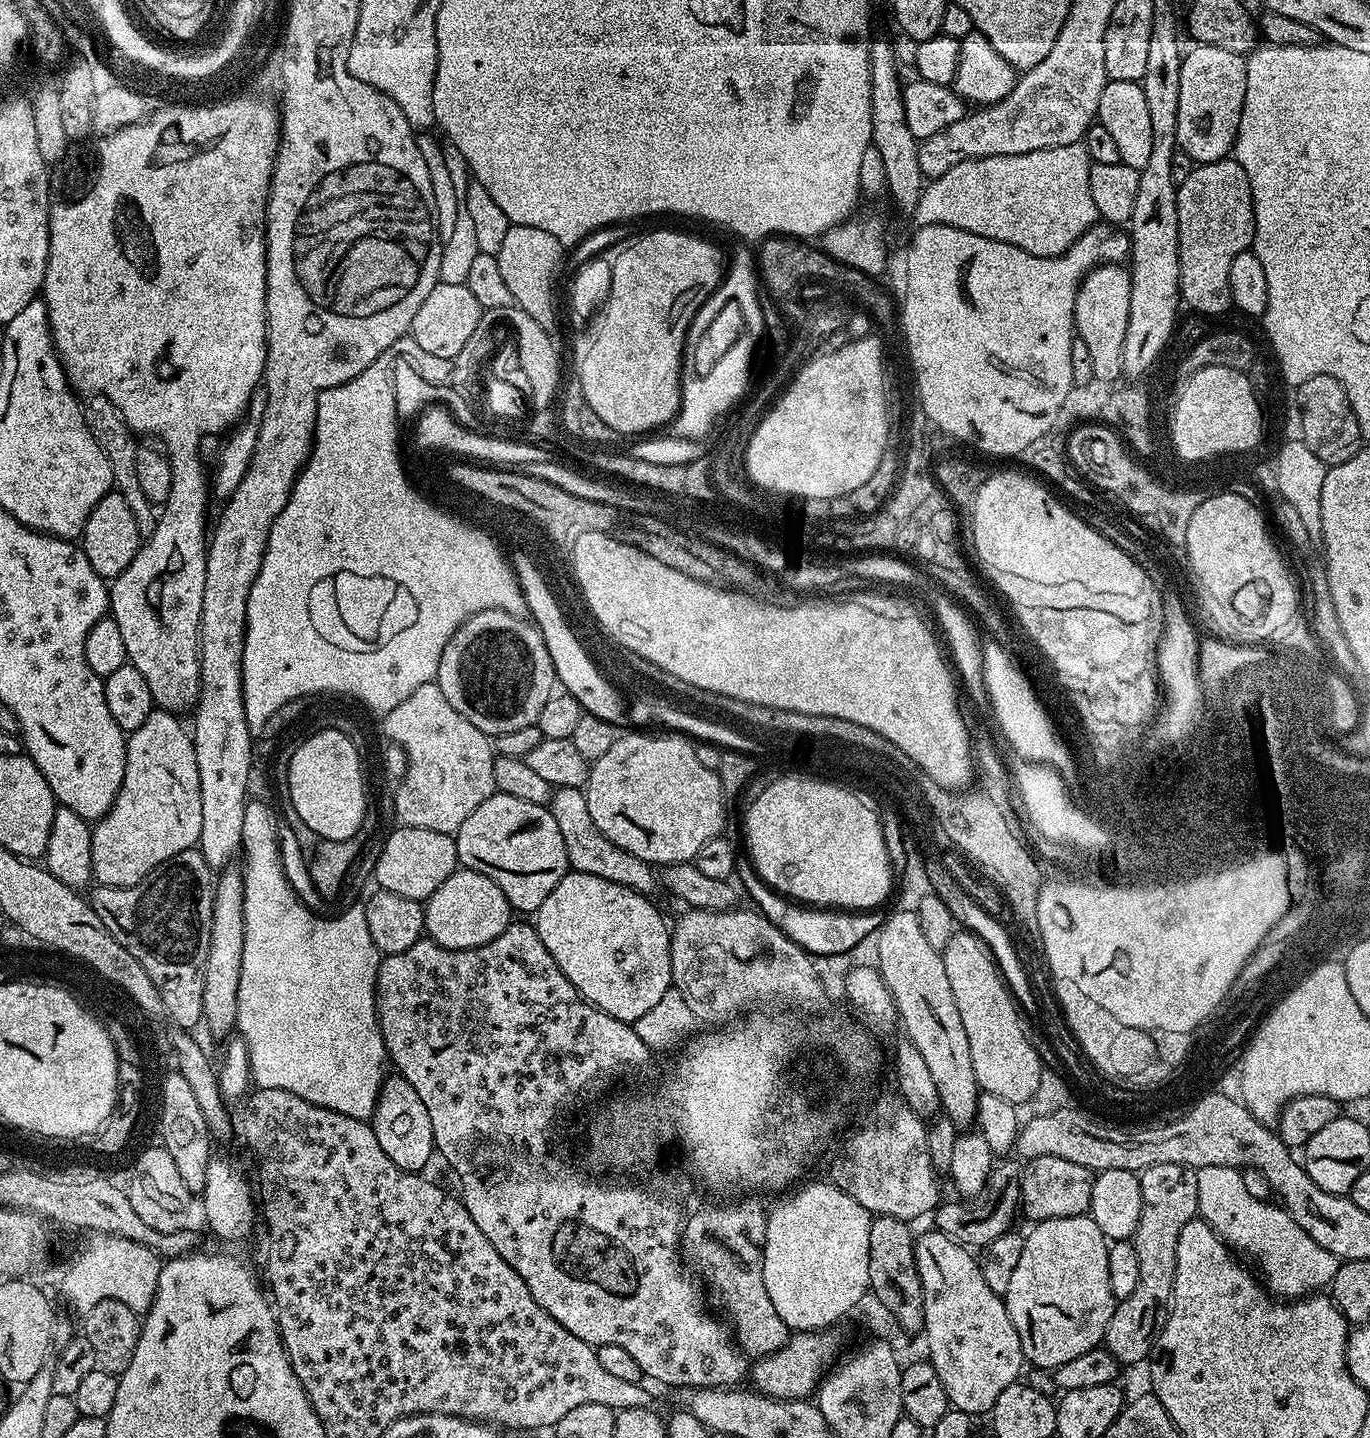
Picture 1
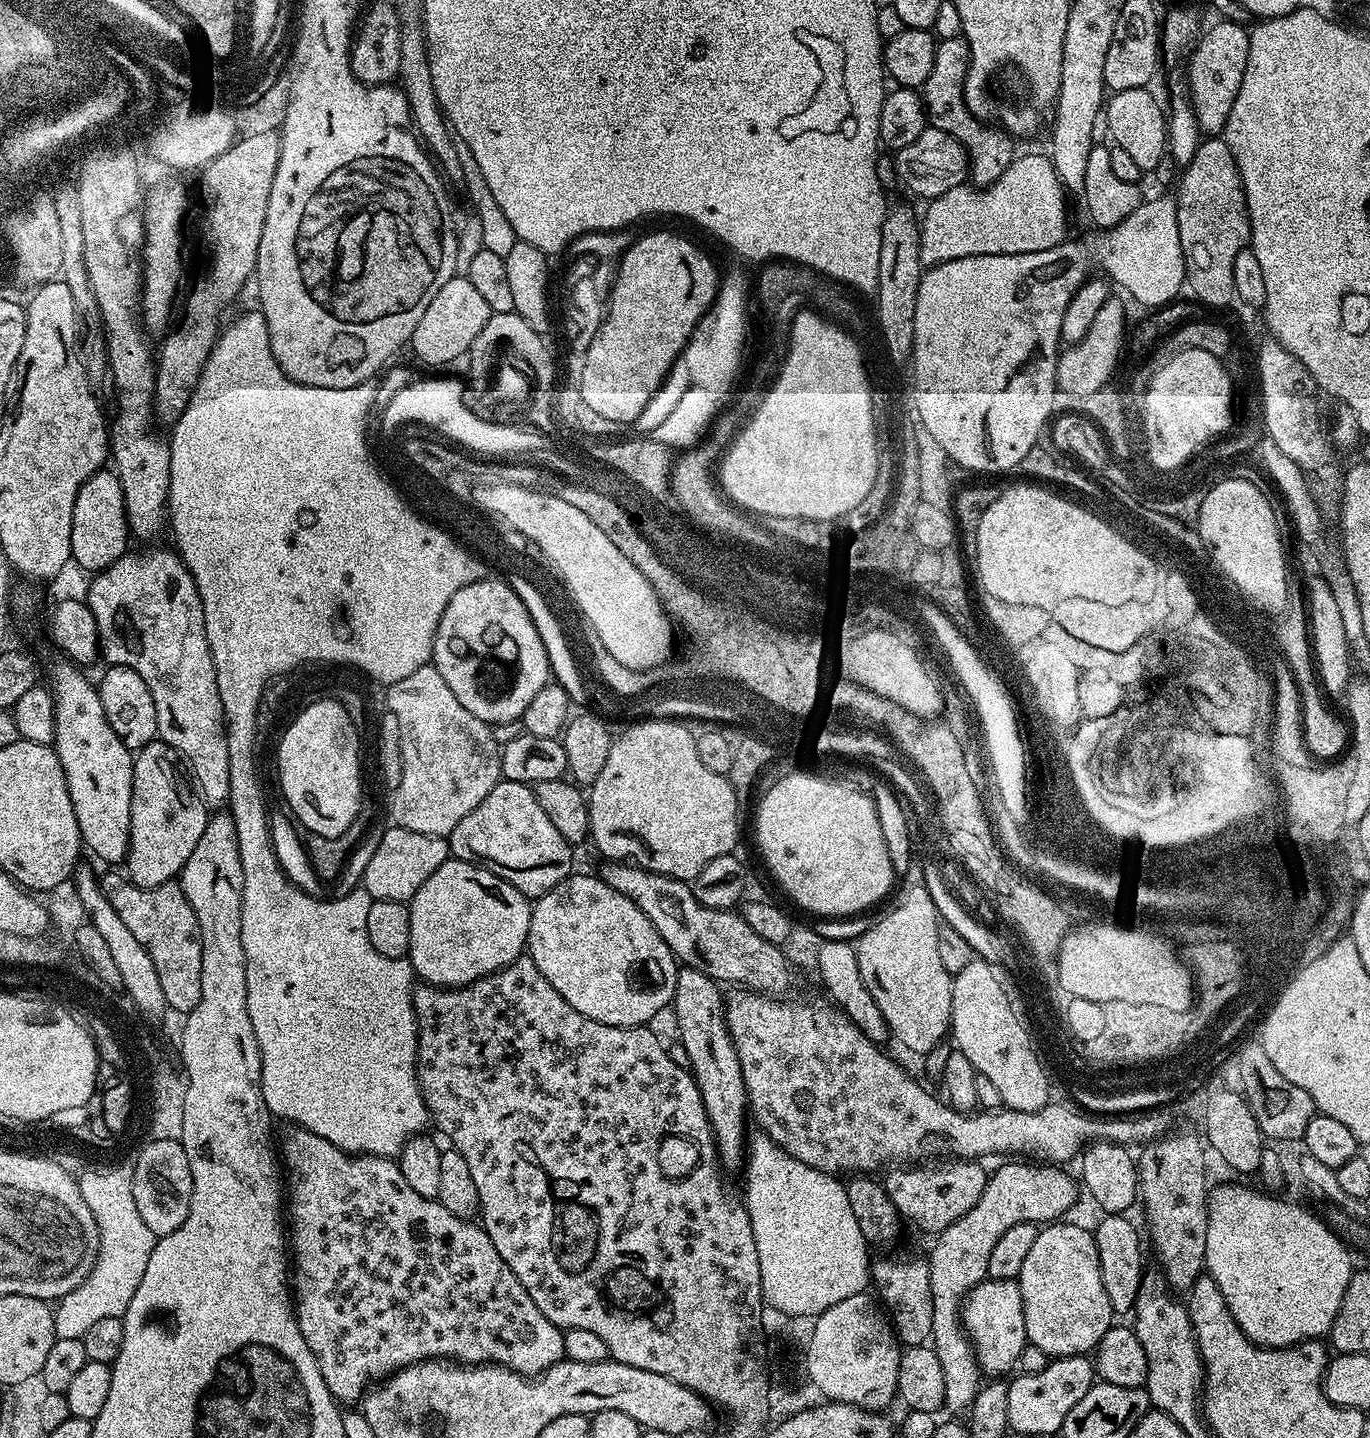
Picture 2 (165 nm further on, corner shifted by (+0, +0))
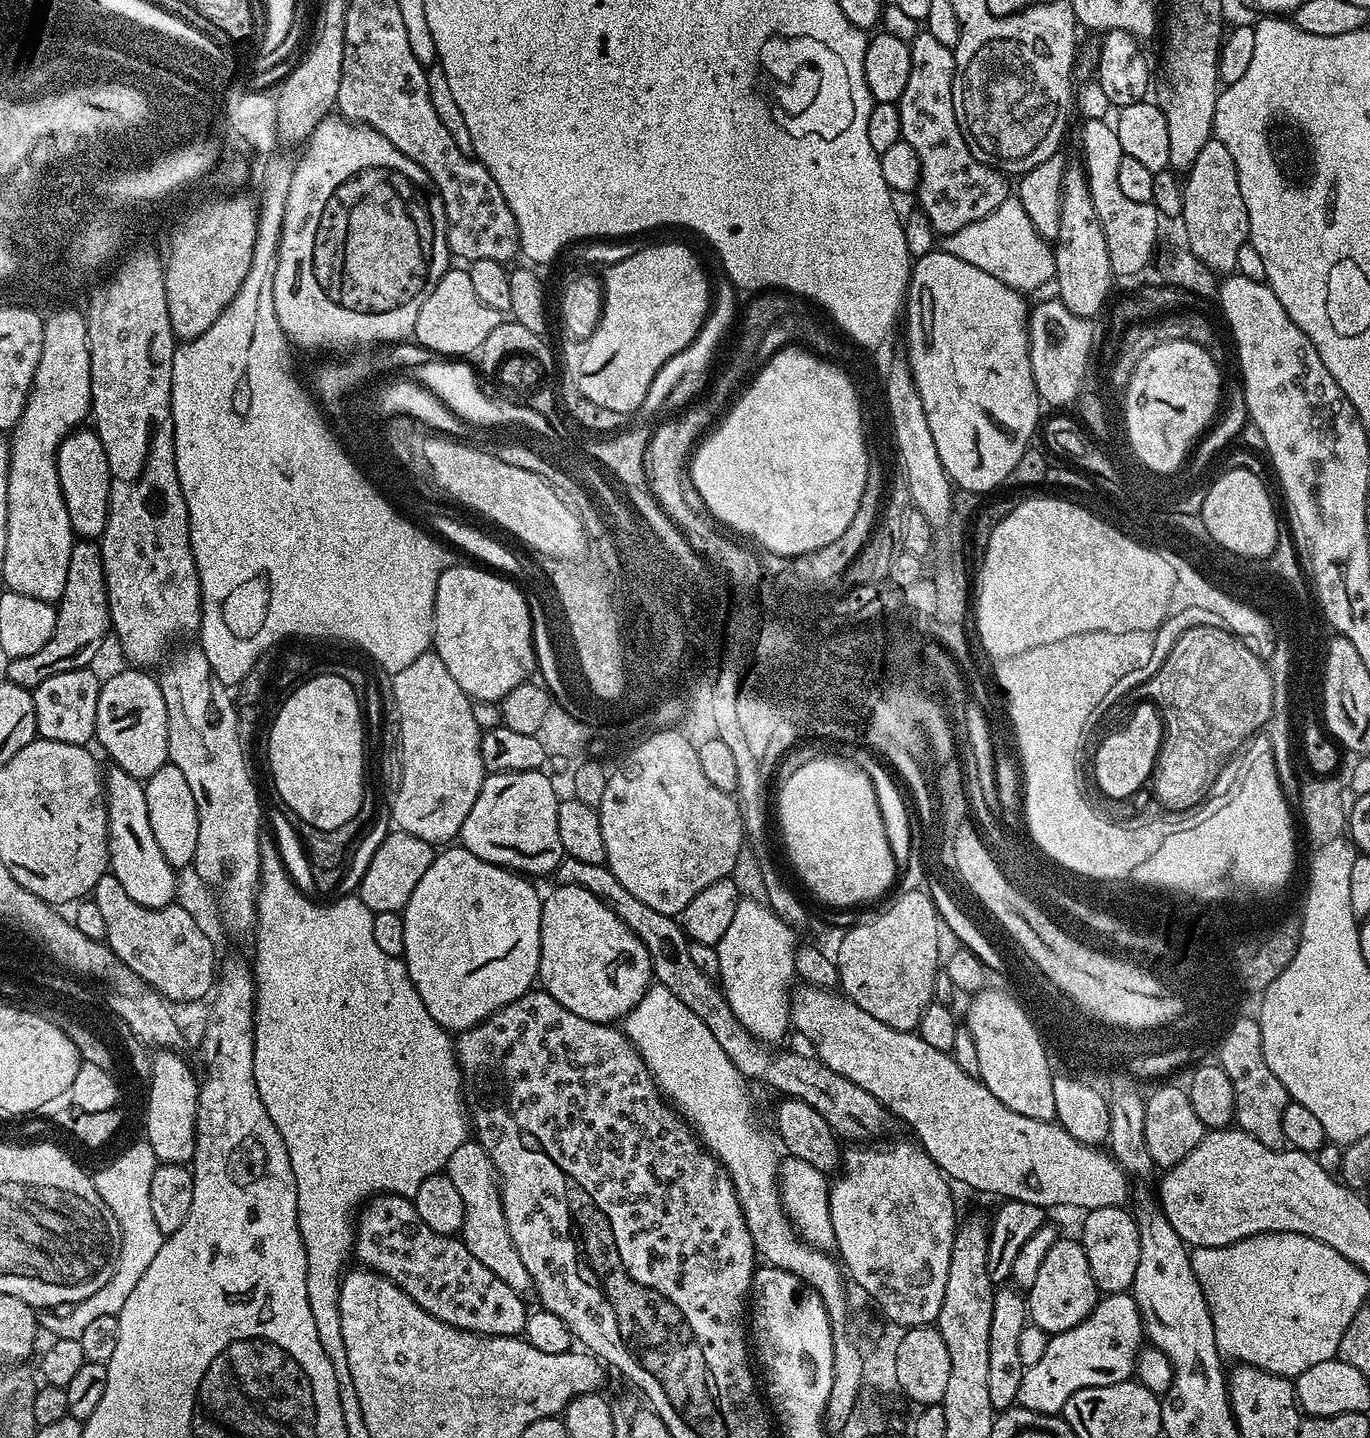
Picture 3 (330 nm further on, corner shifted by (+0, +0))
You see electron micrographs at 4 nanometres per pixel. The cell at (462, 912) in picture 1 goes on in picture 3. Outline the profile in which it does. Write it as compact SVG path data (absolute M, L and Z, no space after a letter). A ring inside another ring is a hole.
M448 846L437 851L436 857L432 859L430 870L426 870L426 874L422 874L422 879L418 881L418 886L414 886L414 894L410 894L410 902L406 902L402 913L406 930L406 946L402 959L408 967L410 982L414 982L414 990L418 990L418 998L422 998L426 1010L430 1010L430 1018L434 1018L434 1022L438 1022L440 1027L447 1028L449 1033L459 1034L468 1028L474 1028L477 1024L481 1024L486 1017L493 1016L502 1006L522 998L522 994L533 991L540 975L540 923L542 922L540 906L542 896L541 893L536 893L536 888L531 883L535 884L521 873L500 868L496 864L491 864L470 854L470 850L466 850L463 846Z

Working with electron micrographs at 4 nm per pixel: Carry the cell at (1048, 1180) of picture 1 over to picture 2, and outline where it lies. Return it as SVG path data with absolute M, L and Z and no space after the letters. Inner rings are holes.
M1004 1162L997 1172L993 1171L988 1177L986 1182L986 1190L982 1190L982 1198L978 1198L978 1202L974 1202L974 1207L971 1210L966 1210L966 1214L962 1214L962 1218L958 1218L954 1222L950 1222L950 1226L946 1226L946 1230L942 1230L935 1237L936 1240L932 1244L932 1253L926 1256L928 1261L928 1269L930 1270L930 1298L932 1299L932 1305L934 1306L934 1322L932 1323L932 1334L930 1337L931 1347L936 1349L938 1354L938 1363L942 1365L942 1382L946 1382L946 1394L944 1395L944 1408L947 1411L952 1411L949 1413L960 1414L956 1412L961 1412L961 1414L967 1413L971 1404L974 1402L976 1392L979 1391L982 1385L982 1373L980 1370L980 1363L976 1361L976 1352L972 1349L972 1341L968 1339L967 1332L964 1331L964 1325L962 1323L961 1312L964 1307L964 1298L971 1292L974 1286L978 1286L986 1279L986 1269L988 1263L990 1262L990 1253L993 1252L994 1246L998 1246L998 1238L1002 1238L1002 1234L1006 1234L1006 1230L1010 1230L1010 1226L1015 1224L1034 1224L1037 1226L1047 1226L1053 1222L1059 1221L1072 1207L1076 1204L1076 1184L1078 1188L1078 1180L1071 1176L1068 1172L1063 1172L1065 1169L1060 1166L1045 1166L1040 1162L1020 1162L1024 1164L1012 1164L1016 1162Z

